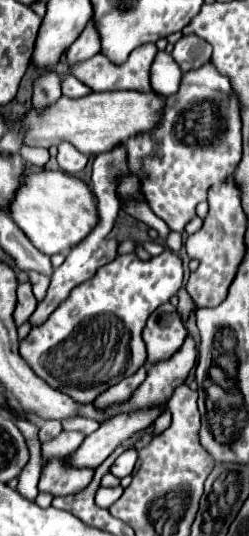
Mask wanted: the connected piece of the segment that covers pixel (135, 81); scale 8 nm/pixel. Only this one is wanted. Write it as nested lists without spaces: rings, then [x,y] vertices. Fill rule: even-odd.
[[[144,44],[136,48],[126,64],[116,66],[110,64],[102,54],[74,66],[72,74],[86,84],[92,92],[106,92],[106,90],[140,90],[150,92],[150,68],[156,58],[156,44]]]

